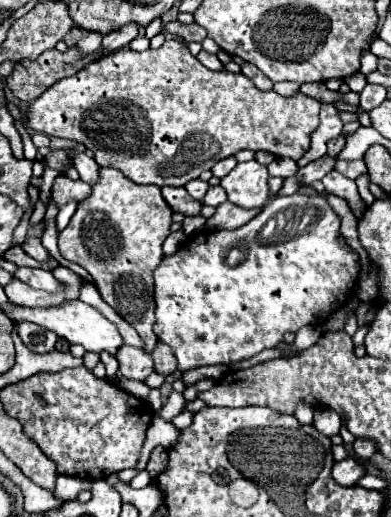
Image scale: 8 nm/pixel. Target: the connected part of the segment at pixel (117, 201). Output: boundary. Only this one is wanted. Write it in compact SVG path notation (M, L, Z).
M100 169L102 181L92 185L92 195L78 203L78 213L72 223L64 229L64 241L58 241L60 253L64 259L78 263L84 267L92 279L98 283L98 291L102 299L114 307L114 311L126 319L146 343L146 351L152 353L158 339L154 337L154 277L152 271L164 259L162 243L170 235L172 225L172 209L162 201L162 193L156 185L134 185L130 179L122 177L116 169Z

